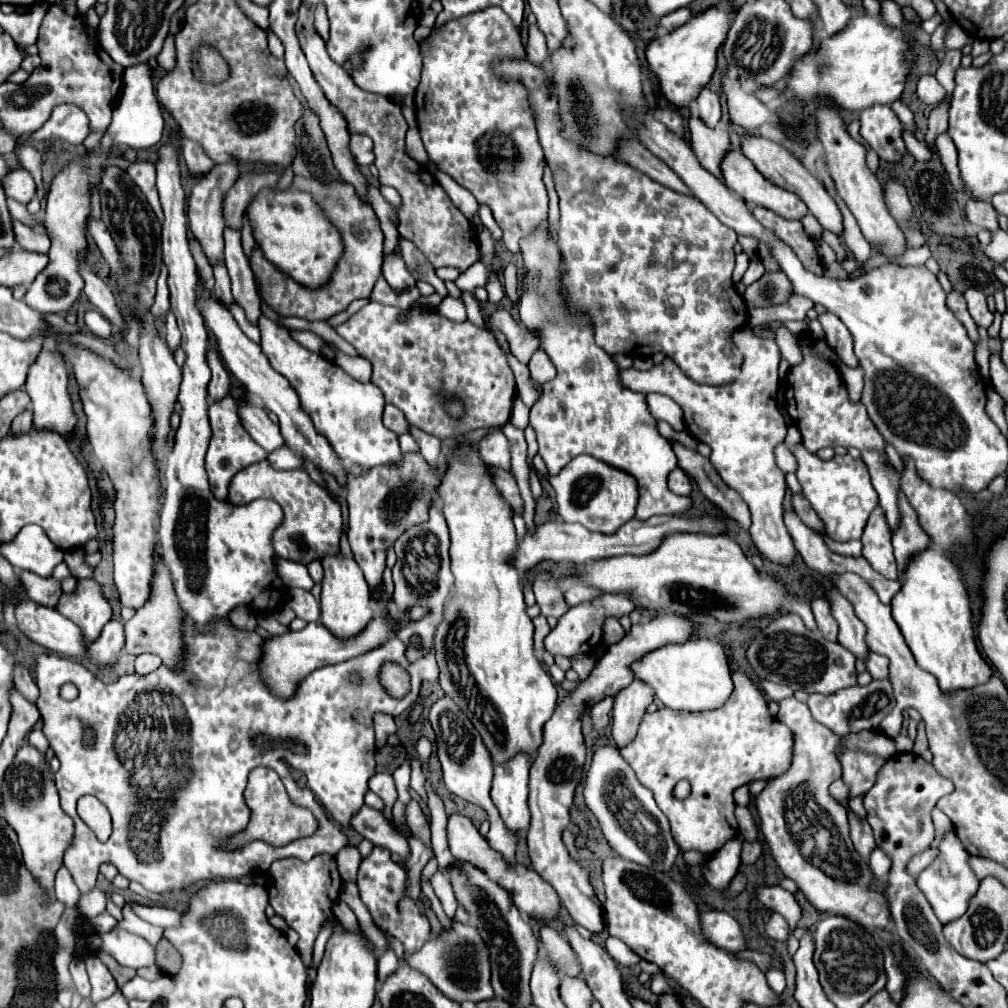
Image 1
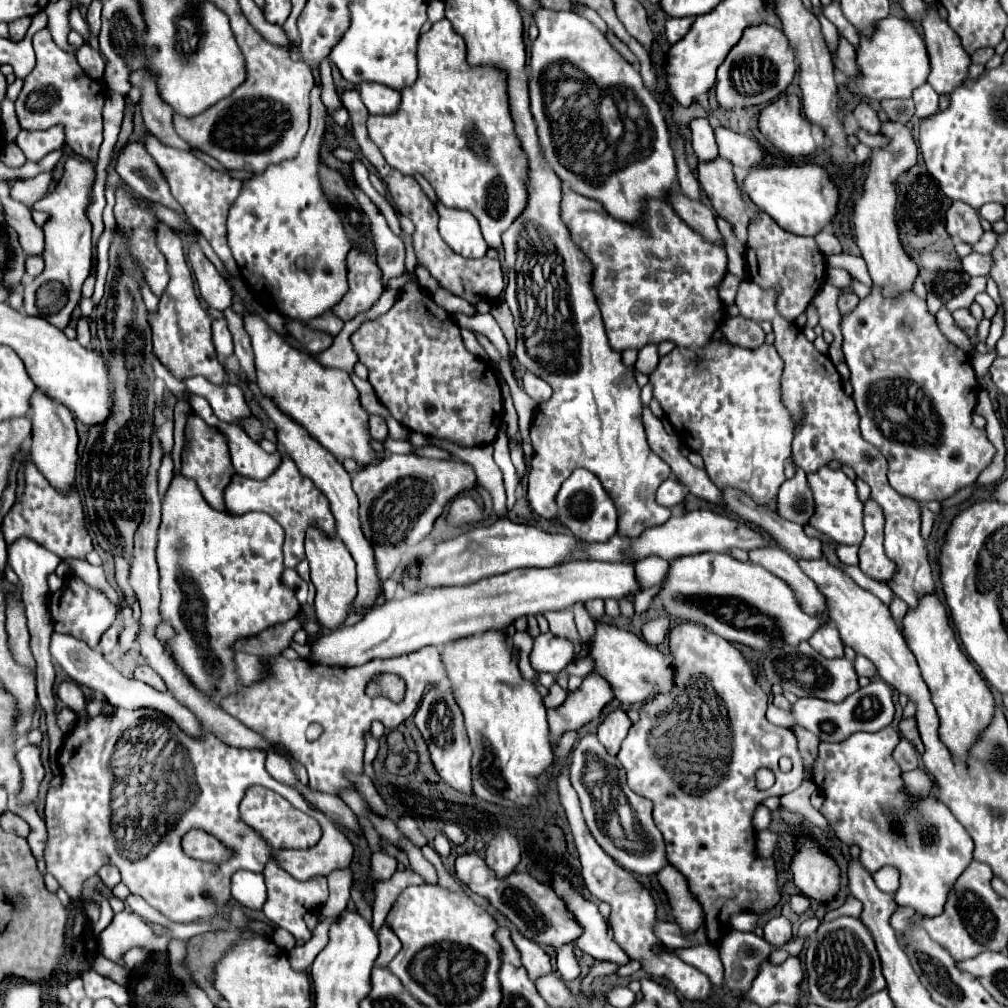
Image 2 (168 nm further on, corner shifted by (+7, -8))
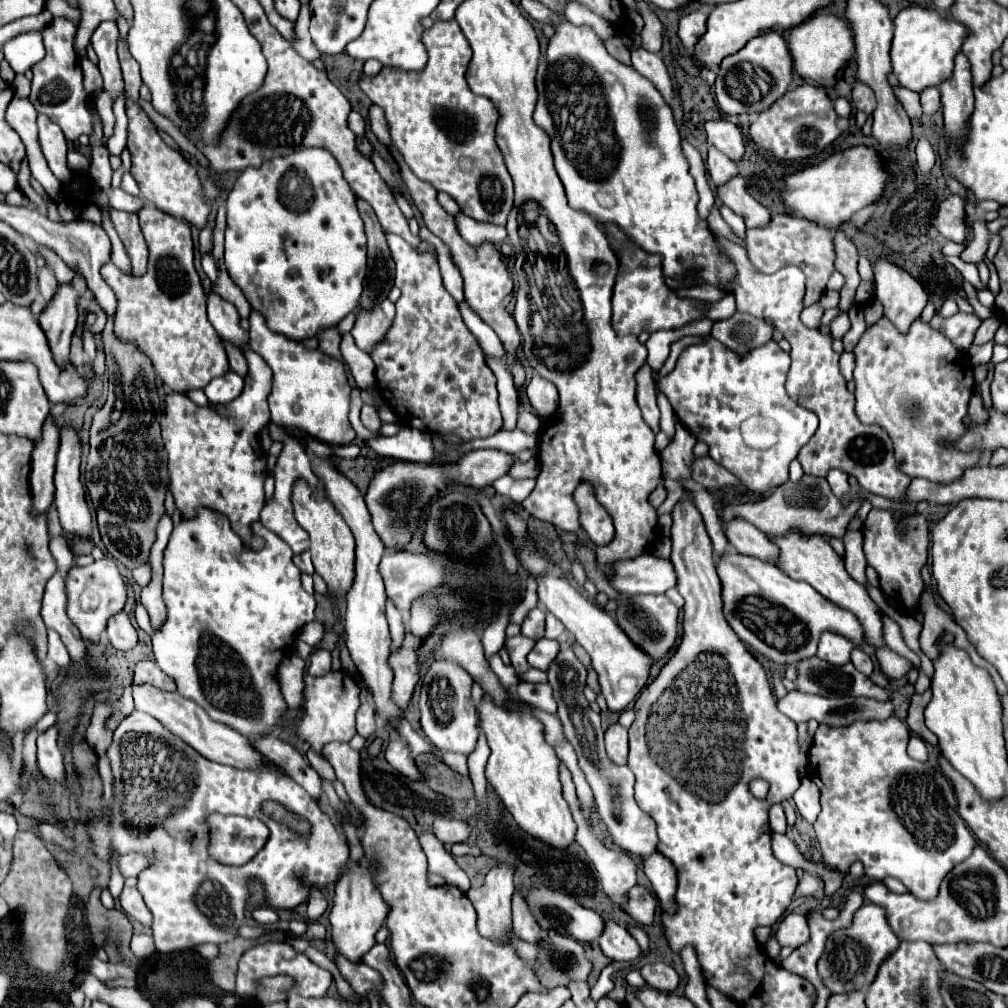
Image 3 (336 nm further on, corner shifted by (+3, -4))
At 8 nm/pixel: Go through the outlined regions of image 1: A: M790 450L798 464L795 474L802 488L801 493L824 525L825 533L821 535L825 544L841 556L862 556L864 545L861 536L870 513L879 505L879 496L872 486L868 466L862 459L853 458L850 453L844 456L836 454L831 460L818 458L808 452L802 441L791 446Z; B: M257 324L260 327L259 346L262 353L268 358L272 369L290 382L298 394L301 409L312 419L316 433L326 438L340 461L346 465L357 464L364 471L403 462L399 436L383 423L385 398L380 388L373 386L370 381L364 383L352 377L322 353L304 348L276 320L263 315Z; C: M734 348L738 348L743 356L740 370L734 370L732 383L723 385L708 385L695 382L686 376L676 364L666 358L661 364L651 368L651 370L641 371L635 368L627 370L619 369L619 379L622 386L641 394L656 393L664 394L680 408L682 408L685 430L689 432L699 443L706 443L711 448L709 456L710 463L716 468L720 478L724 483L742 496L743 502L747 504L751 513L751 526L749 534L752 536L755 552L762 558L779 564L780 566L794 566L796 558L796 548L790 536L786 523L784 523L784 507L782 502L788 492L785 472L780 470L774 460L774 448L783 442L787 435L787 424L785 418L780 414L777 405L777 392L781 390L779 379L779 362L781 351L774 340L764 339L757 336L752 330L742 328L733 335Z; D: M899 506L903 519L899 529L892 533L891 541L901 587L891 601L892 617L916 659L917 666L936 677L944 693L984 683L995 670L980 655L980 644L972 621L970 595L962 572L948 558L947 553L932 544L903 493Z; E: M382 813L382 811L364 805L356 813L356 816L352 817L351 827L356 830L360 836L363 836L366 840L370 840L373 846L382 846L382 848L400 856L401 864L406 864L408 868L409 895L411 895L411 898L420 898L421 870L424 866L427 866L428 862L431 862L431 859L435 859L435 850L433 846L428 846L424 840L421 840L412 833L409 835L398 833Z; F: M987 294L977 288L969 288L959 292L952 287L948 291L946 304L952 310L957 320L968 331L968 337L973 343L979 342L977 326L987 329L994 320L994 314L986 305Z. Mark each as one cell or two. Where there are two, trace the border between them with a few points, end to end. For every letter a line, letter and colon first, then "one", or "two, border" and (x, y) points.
A: two, border (823, 533), (837, 541), (860, 539)
B: one
C: one
D: two, border (932, 544), (917, 551), (908, 559), (901, 572), (901, 576)
E: two, border (406, 835), (410, 851), (410, 856), (406, 863)
F: two, border (963, 293), (967, 312), (977, 325)

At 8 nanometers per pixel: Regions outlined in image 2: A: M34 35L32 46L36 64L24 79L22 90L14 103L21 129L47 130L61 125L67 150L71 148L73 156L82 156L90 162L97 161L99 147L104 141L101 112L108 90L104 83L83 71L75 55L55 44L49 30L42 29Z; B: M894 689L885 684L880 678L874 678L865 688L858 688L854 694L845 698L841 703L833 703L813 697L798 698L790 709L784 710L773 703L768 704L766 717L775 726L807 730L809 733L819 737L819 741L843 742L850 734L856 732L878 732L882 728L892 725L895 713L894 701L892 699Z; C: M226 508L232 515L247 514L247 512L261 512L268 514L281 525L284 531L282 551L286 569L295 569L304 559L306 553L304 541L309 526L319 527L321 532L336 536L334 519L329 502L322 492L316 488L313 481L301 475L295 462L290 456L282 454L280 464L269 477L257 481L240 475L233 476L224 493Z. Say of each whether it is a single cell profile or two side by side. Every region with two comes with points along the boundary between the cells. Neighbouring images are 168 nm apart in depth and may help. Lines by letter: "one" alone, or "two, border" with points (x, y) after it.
A: one
B: one
C: one

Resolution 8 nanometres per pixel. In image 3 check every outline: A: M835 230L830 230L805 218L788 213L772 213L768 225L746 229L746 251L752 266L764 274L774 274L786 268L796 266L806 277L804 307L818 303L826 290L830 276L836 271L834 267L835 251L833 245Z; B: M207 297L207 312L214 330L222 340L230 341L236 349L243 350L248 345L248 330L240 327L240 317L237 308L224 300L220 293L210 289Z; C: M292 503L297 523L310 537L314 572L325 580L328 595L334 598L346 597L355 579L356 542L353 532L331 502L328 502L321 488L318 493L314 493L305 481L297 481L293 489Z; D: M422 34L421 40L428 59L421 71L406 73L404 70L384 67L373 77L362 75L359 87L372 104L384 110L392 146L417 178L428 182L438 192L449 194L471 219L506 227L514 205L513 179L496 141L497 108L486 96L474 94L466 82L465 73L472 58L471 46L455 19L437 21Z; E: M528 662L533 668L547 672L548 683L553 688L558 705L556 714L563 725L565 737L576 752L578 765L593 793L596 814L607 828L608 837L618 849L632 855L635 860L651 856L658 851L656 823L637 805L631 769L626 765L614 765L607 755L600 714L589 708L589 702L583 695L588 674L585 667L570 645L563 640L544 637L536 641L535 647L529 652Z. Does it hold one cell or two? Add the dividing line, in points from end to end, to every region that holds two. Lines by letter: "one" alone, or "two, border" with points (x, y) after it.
A: one
B: one
C: one
D: one
E: two, border (560, 641), (559, 651), (546, 670)

